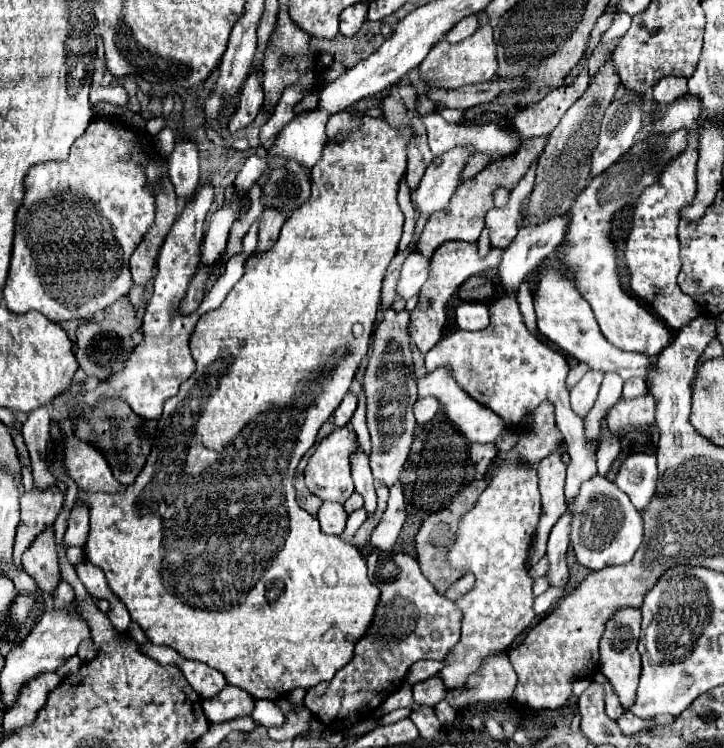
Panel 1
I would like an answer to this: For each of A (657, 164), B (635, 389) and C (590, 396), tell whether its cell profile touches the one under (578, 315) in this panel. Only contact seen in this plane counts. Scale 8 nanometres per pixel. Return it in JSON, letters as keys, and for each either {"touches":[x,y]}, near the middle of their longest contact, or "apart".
{"A":{"touches":[598,325]},"B":{"touches":[634,377]},"C":{"touches":[596,370]}}

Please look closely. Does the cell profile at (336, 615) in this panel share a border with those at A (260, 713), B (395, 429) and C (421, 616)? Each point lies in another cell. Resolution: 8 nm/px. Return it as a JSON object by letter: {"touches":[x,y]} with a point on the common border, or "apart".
{"A":{"touches":[266,697]},"B":{"touches":[375,323]},"C":{"touches":[365,630]}}

